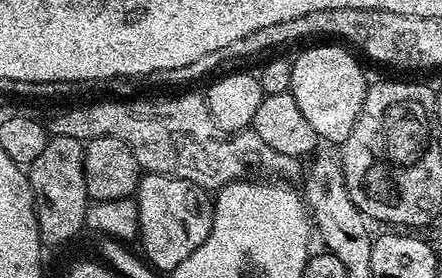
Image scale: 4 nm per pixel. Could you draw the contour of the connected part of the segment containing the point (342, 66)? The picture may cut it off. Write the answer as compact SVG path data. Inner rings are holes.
M341 47L307 48L298 59L292 60L289 86L295 105L299 105L303 117L311 121L311 129L315 129L318 140L325 142L326 139L334 145L344 143L351 133L367 90L367 78L364 69L357 64L358 56L352 50Z

